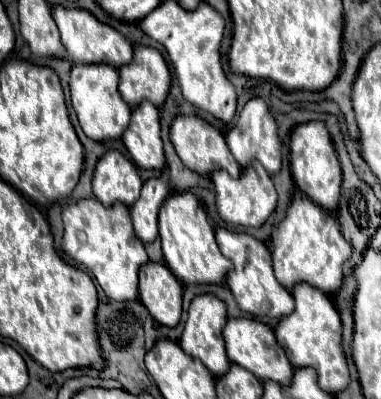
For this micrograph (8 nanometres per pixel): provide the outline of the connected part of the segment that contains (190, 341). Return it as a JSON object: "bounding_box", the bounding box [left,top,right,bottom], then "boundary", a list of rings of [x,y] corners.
{"bounding_box":[179,295,231,377],"boundary":[[[197,295],[193,301],[191,301],[191,307],[189,307],[189,317],[187,317],[187,323],[185,323],[185,329],[183,329],[183,335],[179,339],[179,345],[183,351],[187,351],[187,355],[199,359],[215,377],[223,375],[223,371],[227,371],[227,367],[231,365],[229,363],[229,357],[225,353],[225,341],[223,341],[223,327],[227,323],[227,309],[225,309],[225,303],[221,299],[217,299],[215,295]]]}

